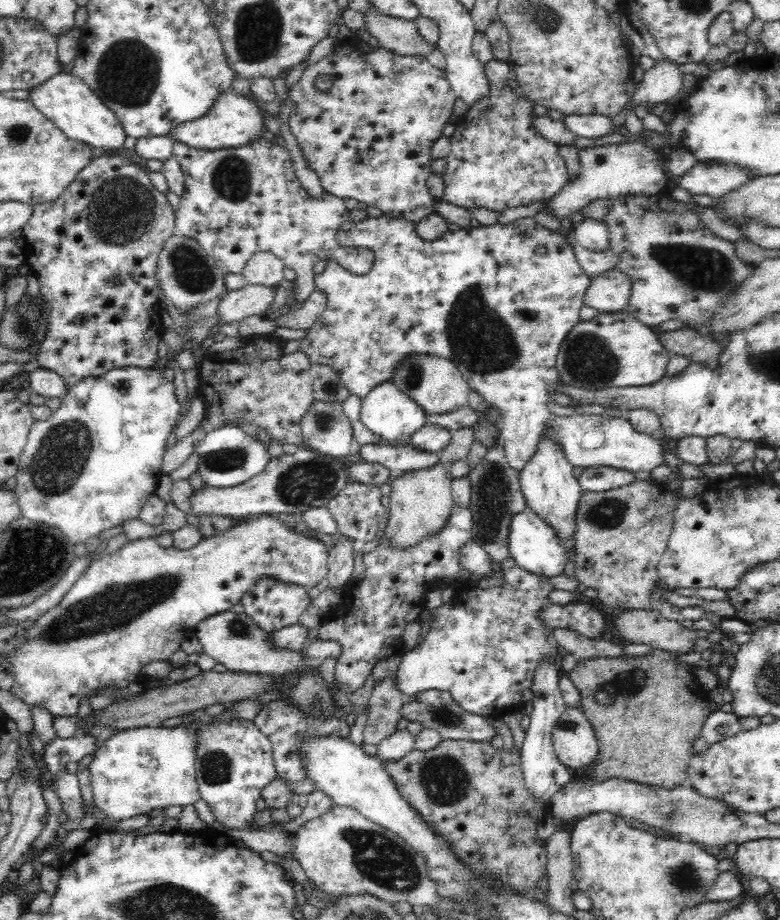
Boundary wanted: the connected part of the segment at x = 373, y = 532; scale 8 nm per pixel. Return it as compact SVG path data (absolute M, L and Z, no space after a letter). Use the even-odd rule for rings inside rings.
M350 481L345 489L326 506L336 523L337 535L348 537L352 539L352 542L356 540L370 543L371 540L374 540L378 536L378 525L384 519L385 513L385 508L380 503L381 496L379 486Z

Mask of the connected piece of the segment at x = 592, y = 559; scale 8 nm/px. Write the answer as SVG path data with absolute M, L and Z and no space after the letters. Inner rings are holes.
M637 475L634 481L622 488L606 492L583 492L576 513L575 551L576 579L588 589L598 592L600 602L616 608L656 609L659 614L670 622L681 621L681 609L661 602L659 596L652 596L659 584L656 564L662 558L674 522L677 504L685 498L680 486L673 488L668 482L658 482L647 475Z

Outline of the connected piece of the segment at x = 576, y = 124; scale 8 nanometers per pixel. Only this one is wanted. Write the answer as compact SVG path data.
M596 114L564 115L560 122L565 124L566 128L578 138L603 138L613 132L611 119L606 116L597 116Z

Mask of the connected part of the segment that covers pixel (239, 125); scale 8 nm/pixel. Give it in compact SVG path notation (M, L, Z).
M233 90L224 91L216 98L206 114L172 127L167 136L173 142L180 142L190 148L203 151L244 146L245 143L253 142L262 135L265 120L260 110L251 99L238 95Z

